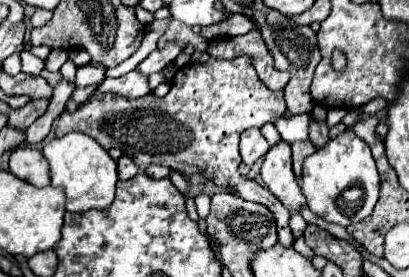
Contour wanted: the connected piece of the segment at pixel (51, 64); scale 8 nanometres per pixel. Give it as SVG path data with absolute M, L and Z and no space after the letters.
M51 51L49 57L45 59L45 69L47 71L59 71L59 67L65 63L65 51Z

